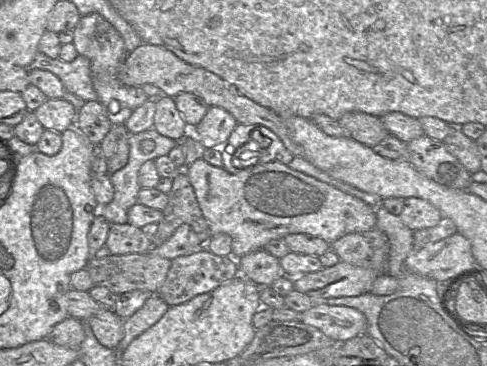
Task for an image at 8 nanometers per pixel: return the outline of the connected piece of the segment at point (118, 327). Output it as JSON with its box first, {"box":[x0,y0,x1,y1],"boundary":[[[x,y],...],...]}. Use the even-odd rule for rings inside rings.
{"box":[87,308,124,350],"boundary":[[[101,308],[87,323],[101,345],[115,350],[124,337],[124,320],[114,310]]]}

